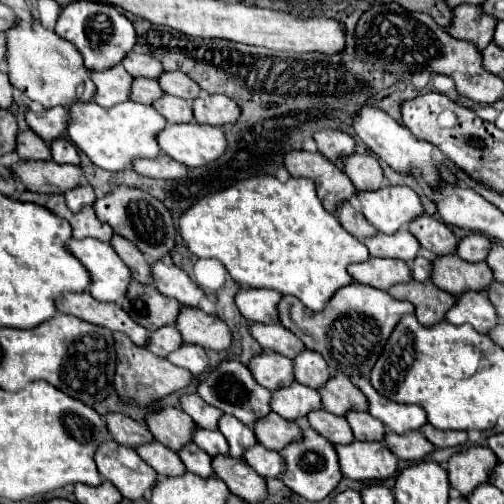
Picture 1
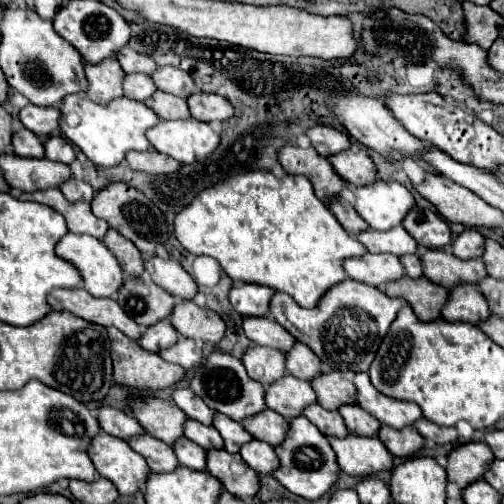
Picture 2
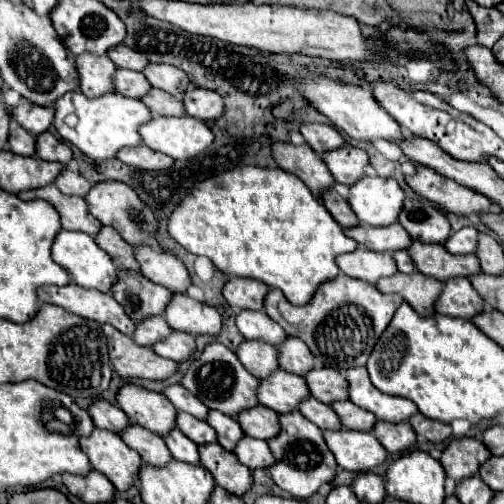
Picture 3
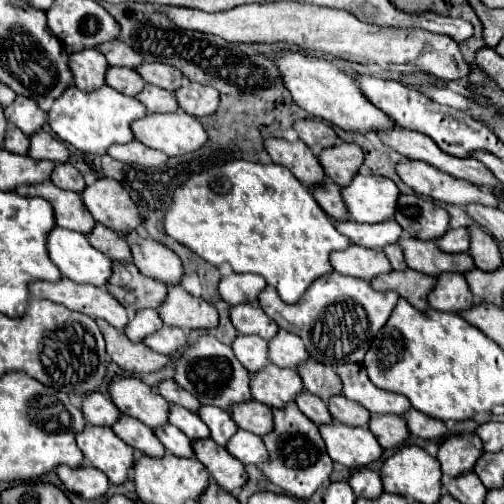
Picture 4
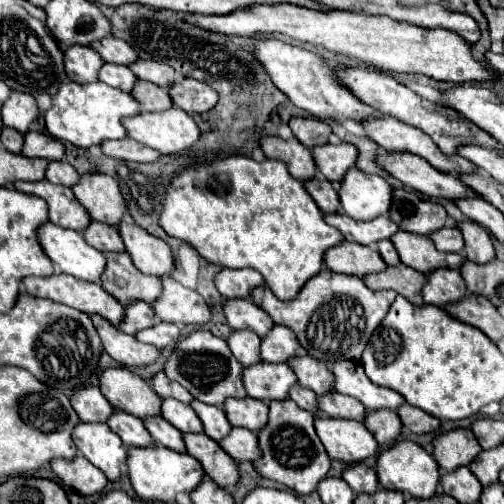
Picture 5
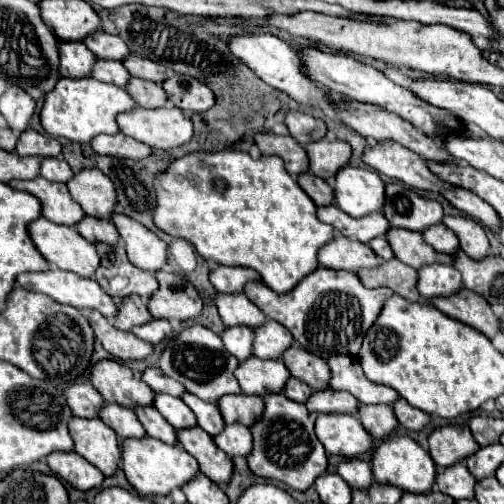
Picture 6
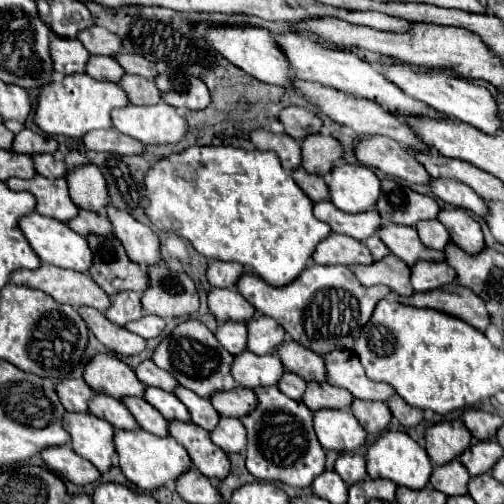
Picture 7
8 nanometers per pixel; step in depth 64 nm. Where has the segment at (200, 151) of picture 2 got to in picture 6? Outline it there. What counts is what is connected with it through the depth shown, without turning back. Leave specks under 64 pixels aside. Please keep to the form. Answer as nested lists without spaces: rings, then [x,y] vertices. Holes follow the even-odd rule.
[[[162,106],[162,108],[132,108],[132,112],[124,112],[120,116],[116,116],[118,128],[122,134],[132,136],[138,142],[148,144],[150,148],[160,148],[160,150],[168,150],[168,148],[176,148],[182,146],[184,142],[188,142],[192,138],[192,122],[190,118],[184,116],[184,112],[176,106]]]

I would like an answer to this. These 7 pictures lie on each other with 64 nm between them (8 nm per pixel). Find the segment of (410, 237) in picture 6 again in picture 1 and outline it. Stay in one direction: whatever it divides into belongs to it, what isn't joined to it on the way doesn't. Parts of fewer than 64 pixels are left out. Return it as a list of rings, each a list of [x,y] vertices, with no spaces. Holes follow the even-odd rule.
[[[456,254],[434,256],[430,280],[452,296],[458,296],[466,290],[484,290],[492,282],[492,270],[486,262],[466,262]]]

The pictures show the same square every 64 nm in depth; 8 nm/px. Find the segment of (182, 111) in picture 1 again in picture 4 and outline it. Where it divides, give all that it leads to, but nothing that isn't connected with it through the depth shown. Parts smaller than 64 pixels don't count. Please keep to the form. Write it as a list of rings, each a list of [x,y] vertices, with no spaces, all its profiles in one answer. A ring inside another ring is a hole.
[[[146,84],[136,98],[146,106],[148,114],[156,114],[156,112],[176,112],[178,110],[178,102],[174,98],[174,94],[166,92],[164,88]]]

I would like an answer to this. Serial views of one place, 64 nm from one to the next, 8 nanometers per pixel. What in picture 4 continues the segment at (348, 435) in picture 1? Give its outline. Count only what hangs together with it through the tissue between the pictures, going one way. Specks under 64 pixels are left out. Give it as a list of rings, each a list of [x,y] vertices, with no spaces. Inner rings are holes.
[[[308,390],[300,392],[300,396],[296,396],[294,402],[298,404],[298,408],[300,408],[314,424],[328,424],[328,422],[332,422],[332,416],[328,414],[326,404],[324,404],[318,396],[312,396]]]

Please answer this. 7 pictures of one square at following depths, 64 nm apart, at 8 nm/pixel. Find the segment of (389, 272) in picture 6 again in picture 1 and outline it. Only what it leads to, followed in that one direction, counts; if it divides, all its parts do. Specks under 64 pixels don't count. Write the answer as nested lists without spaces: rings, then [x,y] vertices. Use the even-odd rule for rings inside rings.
[[[410,280],[408,284],[396,284],[396,286],[392,286],[392,290],[388,290],[388,294],[392,298],[412,302],[416,308],[414,314],[420,320],[420,324],[424,324],[424,326],[432,326],[432,324],[446,320],[448,308],[452,308],[456,304],[456,298],[452,294],[436,288],[432,284],[432,280],[426,280],[426,282]]]

